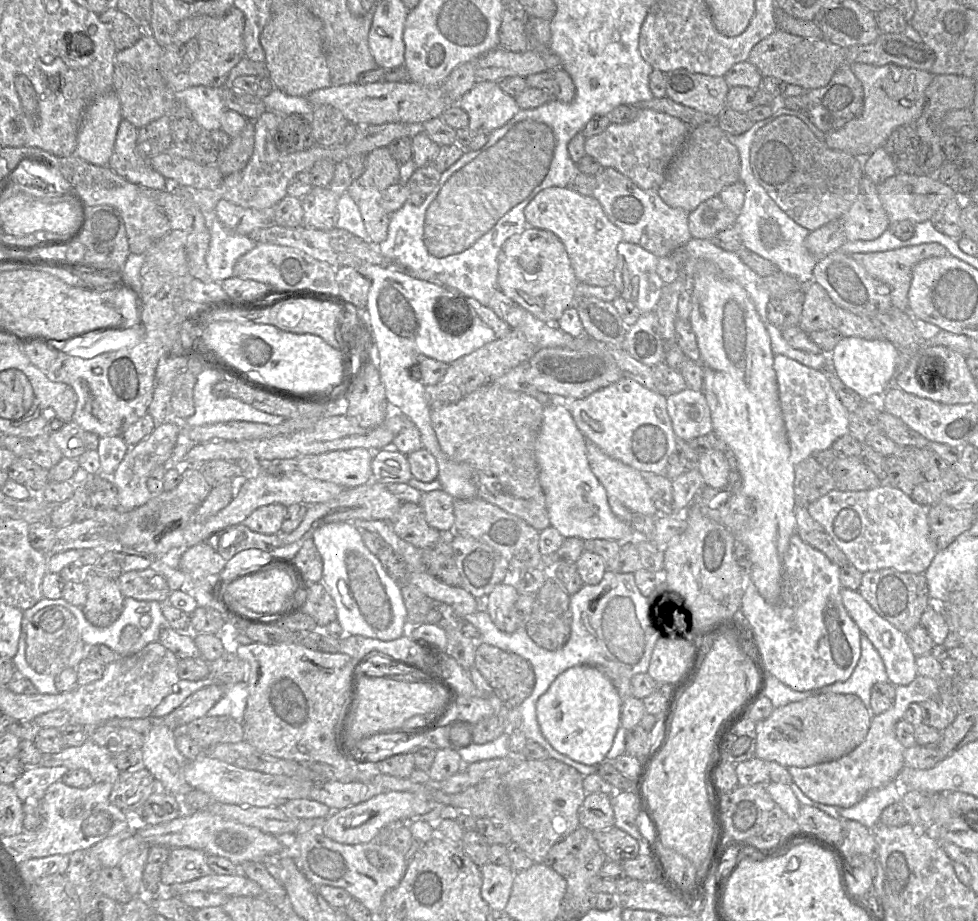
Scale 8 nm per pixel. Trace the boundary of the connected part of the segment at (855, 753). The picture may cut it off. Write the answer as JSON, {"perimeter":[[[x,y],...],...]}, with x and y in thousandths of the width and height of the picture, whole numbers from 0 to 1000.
{"perimeter":[[[938,733],[928,744],[915,745],[915,761],[905,773],[894,776],[883,805],[866,820],[849,827],[827,833],[806,833],[806,837],[819,859],[829,869],[859,877],[876,873],[889,859],[915,848],[924,831],[925,811],[915,797],[916,786],[924,779],[931,763],[943,763],[959,755],[962,738]]]}

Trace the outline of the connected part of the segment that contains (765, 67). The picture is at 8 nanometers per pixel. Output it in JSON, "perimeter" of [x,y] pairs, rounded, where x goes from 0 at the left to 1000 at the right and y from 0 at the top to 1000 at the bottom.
{"perimeter":[[[794,31],[770,51],[765,66],[780,84],[792,84],[827,99],[848,90],[854,77],[864,68],[864,53],[845,42],[825,42]]]}

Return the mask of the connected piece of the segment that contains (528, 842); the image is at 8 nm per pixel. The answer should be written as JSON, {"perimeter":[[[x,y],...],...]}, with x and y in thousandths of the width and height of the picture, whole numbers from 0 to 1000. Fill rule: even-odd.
{"perimeter":[[[563,822],[553,825],[536,824],[518,839],[497,844],[466,862],[457,862],[448,852],[443,852],[441,869],[444,872],[464,875],[487,888],[500,888],[509,893],[520,904],[524,913],[528,914],[546,937],[556,937],[563,920],[593,897],[591,882],[599,865],[596,846],[597,843],[588,834]]]}

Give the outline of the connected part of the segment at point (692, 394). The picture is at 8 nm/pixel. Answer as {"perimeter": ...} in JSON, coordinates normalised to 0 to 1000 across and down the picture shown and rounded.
{"perimeter":[[[701,421],[681,433],[682,447],[694,478],[704,479],[729,468],[726,444],[718,425]]]}

